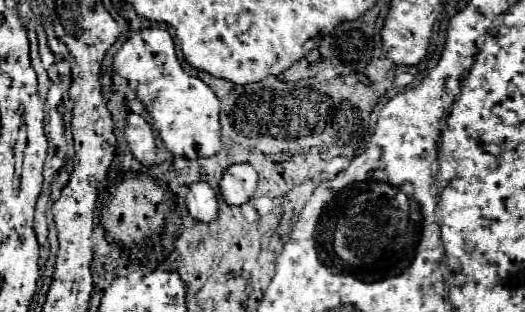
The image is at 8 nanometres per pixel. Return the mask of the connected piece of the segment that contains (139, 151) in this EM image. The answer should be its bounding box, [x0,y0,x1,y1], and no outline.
[124,110,156,166]

